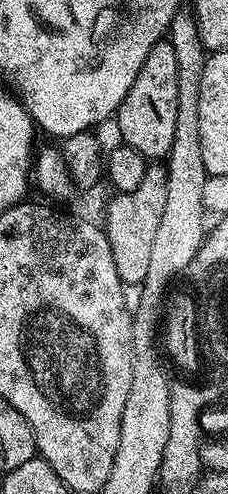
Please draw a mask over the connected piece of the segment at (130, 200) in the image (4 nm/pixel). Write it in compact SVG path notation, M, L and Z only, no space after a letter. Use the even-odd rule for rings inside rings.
M159 163L148 164L145 179L141 179L137 191L115 193L107 205L105 232L113 251L113 267L117 267L117 275L123 280L124 286L142 286L145 274L149 271L149 254L165 208L166 182L166 168Z

